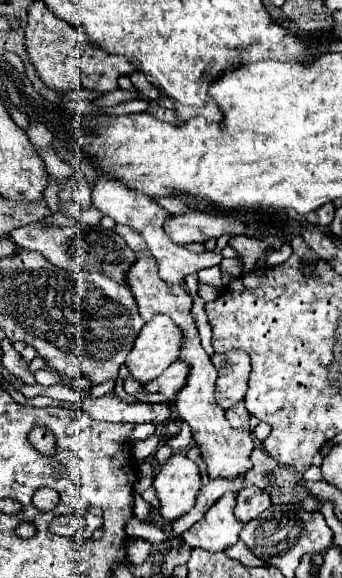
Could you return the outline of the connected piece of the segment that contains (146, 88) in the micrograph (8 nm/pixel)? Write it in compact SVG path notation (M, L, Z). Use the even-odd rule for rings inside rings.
M132 72L132 74L130 74L130 80L132 80L134 88L136 88L140 94L144 94L148 100L156 100L156 98L160 96L160 92L154 88L154 84L150 84L150 82L146 80L146 76L142 76L142 72Z

